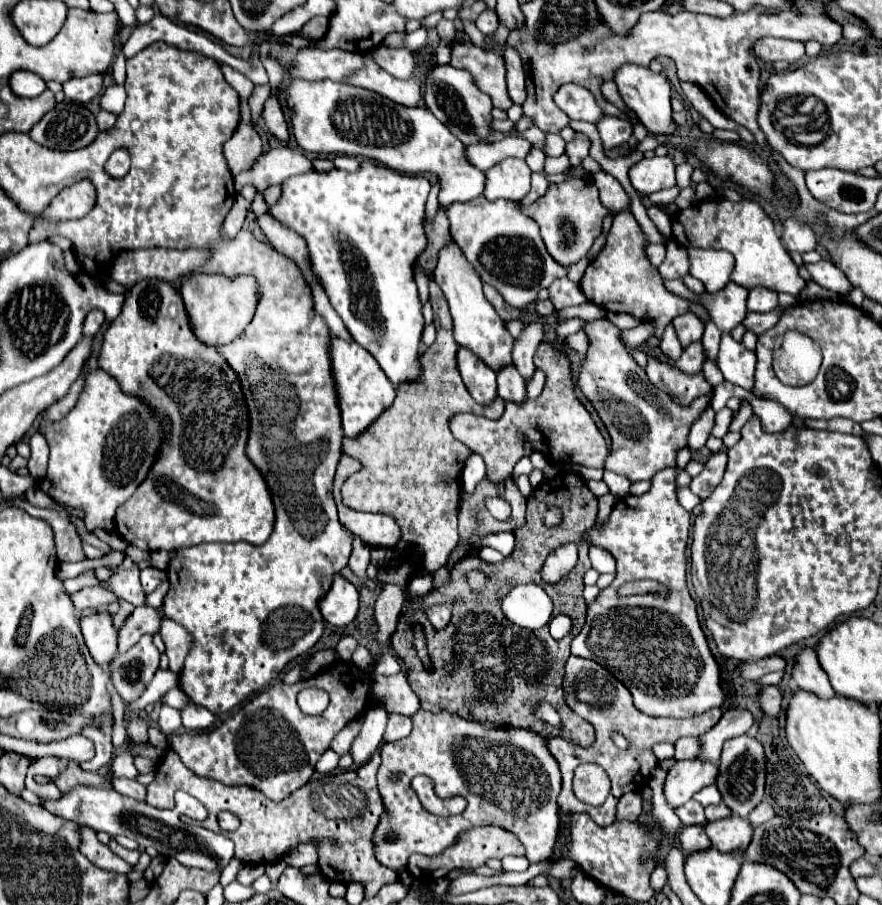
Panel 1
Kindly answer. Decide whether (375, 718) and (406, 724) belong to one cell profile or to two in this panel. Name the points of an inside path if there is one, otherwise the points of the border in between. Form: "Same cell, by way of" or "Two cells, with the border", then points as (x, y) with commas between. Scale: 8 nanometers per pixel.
Two cells, with the border (381, 744), (383, 734), (386, 732), (387, 729), (386, 725), (388, 725), (389, 714)

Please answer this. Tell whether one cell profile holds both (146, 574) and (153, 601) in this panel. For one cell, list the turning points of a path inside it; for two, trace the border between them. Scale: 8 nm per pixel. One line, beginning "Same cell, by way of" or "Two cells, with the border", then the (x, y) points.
Two cells, with the border (145, 594), (152, 593), (152, 591), (155, 591), (156, 587), (163, 581), (163, 578), (166, 577)

